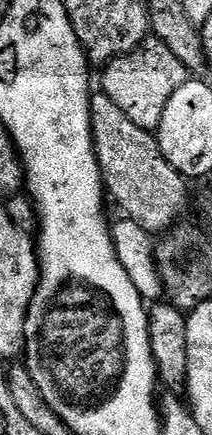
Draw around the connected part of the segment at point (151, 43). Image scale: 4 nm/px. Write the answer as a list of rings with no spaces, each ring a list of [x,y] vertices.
[[[149,37],[135,47],[130,53],[113,59],[111,63],[103,68],[104,87],[102,94],[110,97],[138,129],[146,129],[155,132],[162,121],[162,113],[166,113],[166,101],[174,97],[176,90],[190,78],[190,72],[162,45],[162,41],[155,37]]]

